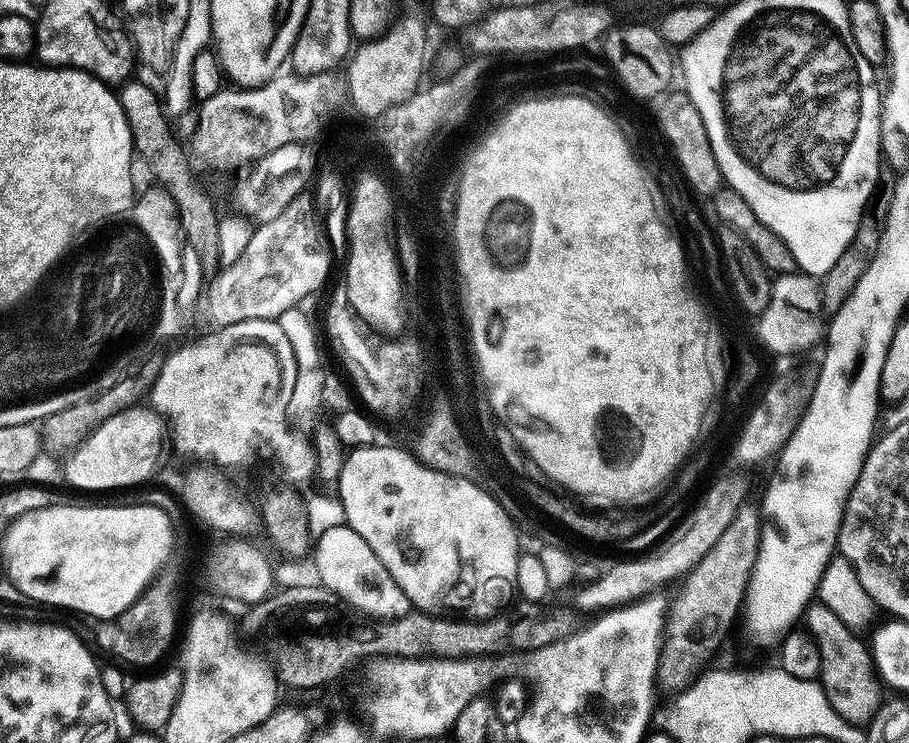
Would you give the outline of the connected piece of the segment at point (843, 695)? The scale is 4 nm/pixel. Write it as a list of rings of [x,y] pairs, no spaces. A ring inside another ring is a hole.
[[[813,602],[808,605],[803,617],[803,627],[814,641],[817,657],[820,659],[818,683],[824,687],[830,706],[846,722],[857,726],[872,723],[876,713],[881,711],[877,675],[870,657],[869,647],[859,640],[857,633],[846,622],[838,618],[827,605]]]

